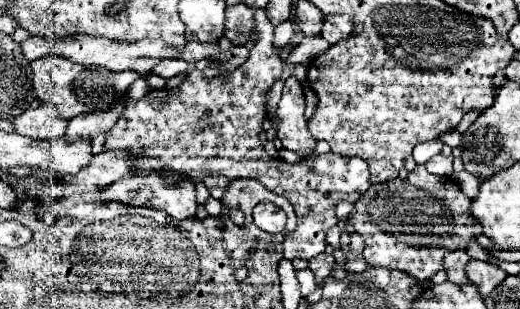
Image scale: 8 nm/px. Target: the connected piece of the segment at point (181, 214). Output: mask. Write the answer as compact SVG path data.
M137 173L131 175L127 179L121 179L113 185L109 185L103 193L101 199L115 199L121 203L129 203L129 205L145 205L145 207L155 207L155 209L165 209L173 219L187 219L187 217L195 217L195 209L197 209L197 201L195 201L195 187L191 185L191 181L177 181L173 183L171 179L167 179L167 173Z

